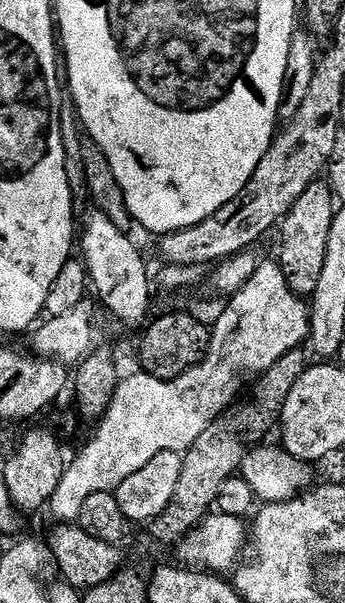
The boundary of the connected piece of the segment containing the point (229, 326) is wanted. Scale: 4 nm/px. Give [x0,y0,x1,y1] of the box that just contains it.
[48,260,309,519]

